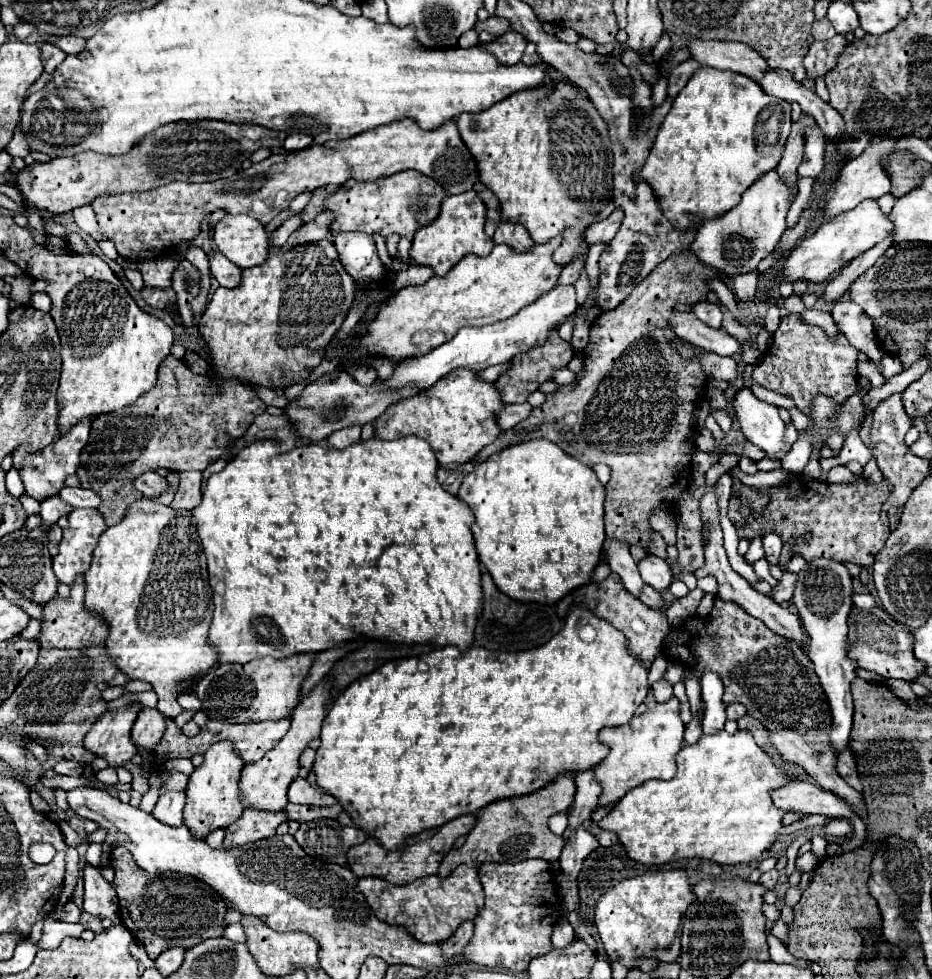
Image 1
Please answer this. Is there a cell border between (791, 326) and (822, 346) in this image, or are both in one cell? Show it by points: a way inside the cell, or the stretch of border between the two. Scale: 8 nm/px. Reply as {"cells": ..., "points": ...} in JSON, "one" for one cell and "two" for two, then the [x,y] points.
{"cells":"one","points":[[818,349]]}

